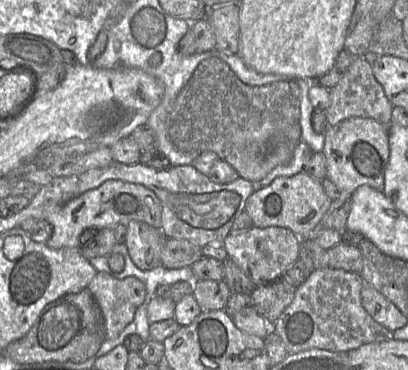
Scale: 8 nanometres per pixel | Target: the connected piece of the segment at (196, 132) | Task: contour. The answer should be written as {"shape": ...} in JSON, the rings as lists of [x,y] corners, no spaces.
{"shape":[[[219,51],[219,55],[207,56],[204,60],[174,98],[163,97],[146,124],[154,133],[156,149],[168,158],[171,166],[192,165],[201,153],[212,151],[230,164],[239,177],[256,185],[275,167],[286,164],[300,141],[314,152],[322,152],[324,133],[316,133],[311,125],[313,106],[308,98],[310,80],[259,73],[248,67],[238,54]]]}

